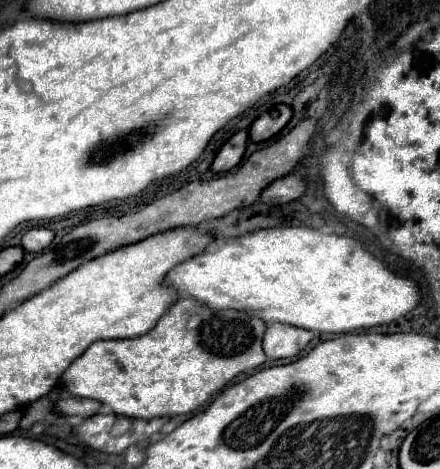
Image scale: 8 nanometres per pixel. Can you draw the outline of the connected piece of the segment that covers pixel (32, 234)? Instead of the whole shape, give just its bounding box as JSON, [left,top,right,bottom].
[21,227,53,253]

